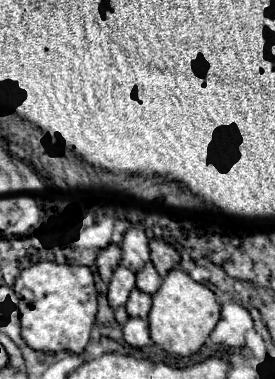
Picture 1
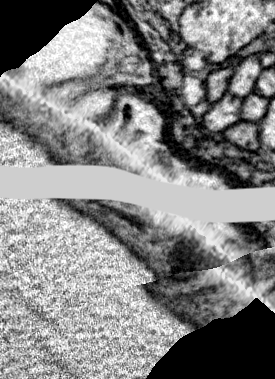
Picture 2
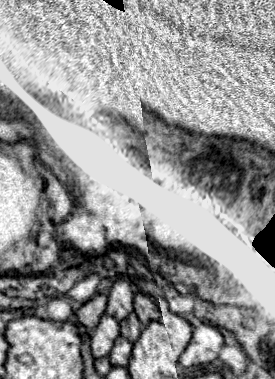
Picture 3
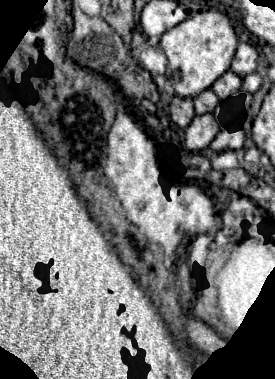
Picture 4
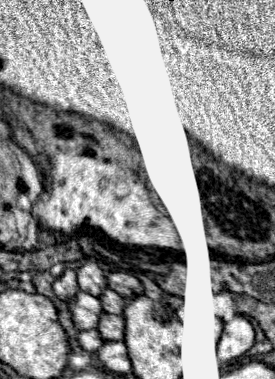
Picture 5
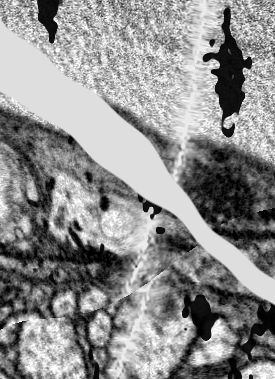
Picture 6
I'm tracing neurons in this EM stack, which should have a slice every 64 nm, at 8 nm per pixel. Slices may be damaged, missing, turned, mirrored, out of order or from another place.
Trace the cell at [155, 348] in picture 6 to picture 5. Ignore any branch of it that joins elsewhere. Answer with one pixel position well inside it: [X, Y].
[160, 346]

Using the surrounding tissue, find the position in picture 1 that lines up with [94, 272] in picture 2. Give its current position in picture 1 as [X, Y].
[165, 128]

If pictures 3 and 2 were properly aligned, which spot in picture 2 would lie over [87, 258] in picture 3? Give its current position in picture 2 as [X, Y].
[164, 107]

